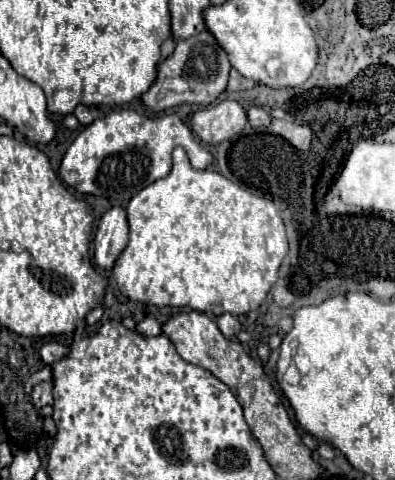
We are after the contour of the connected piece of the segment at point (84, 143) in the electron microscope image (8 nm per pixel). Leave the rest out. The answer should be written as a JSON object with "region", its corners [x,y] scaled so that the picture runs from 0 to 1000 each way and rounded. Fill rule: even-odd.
{"region":[[[289,229],[268,238],[263,246],[238,250],[223,267],[213,267],[197,288],[177,300],[177,308],[162,321],[162,333],[152,342],[152,367],[167,379],[167,388],[187,392],[192,400],[208,404],[238,404],[238,408],[263,408],[284,421],[284,429],[309,429],[319,433],[329,413],[370,392],[375,383],[415,371],[435,354],[435,313],[446,304],[471,308],[476,329],[491,350],[527,350],[542,333],[537,317],[486,279],[486,271],[456,250],[451,238],[400,238],[400,242],[375,242],[354,238],[344,229]]]}

